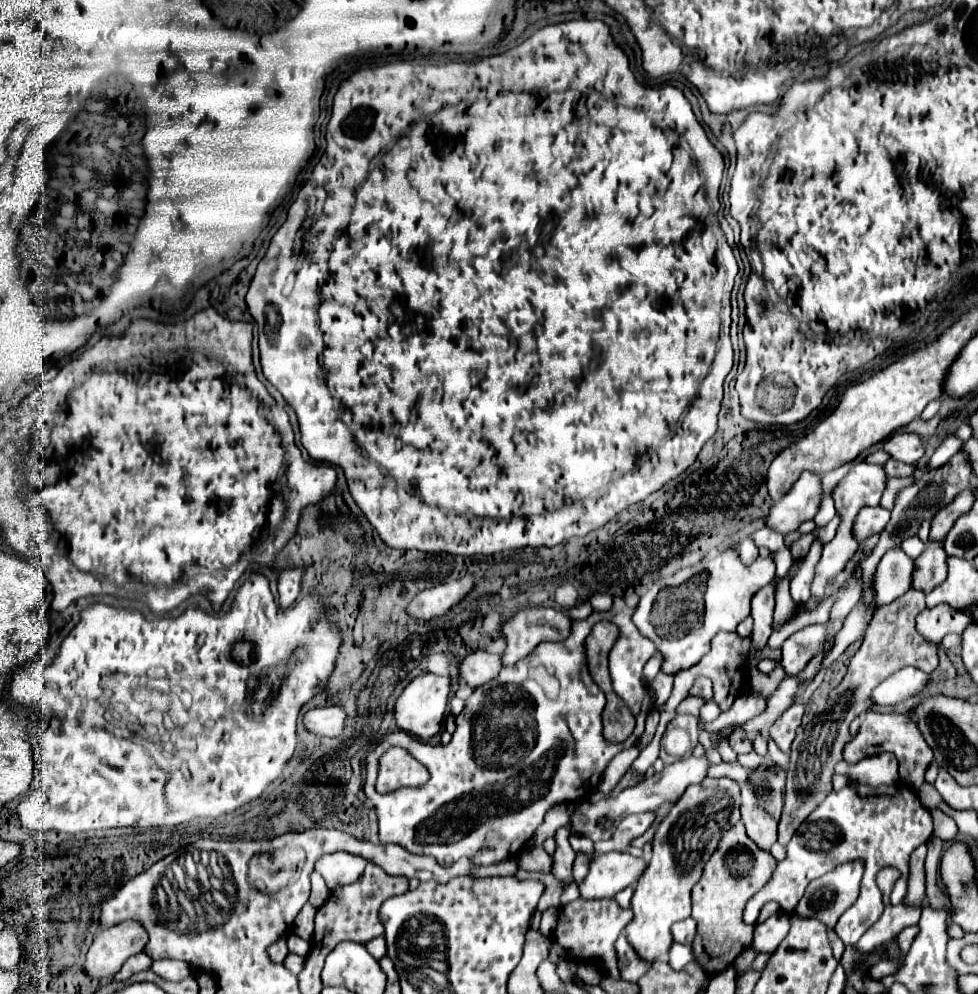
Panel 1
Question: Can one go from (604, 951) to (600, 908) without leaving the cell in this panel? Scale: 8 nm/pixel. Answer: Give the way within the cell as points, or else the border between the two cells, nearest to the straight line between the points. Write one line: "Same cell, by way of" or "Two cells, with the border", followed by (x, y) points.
Same cell, by way of (608, 929)

